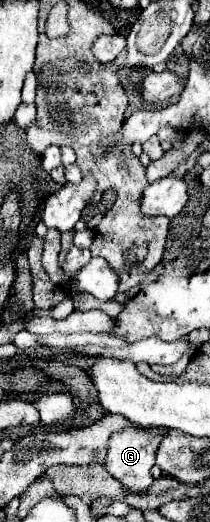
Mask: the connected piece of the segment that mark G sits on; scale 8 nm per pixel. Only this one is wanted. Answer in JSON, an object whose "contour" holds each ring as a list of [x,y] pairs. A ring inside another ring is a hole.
{"contour":[[[126,427],[122,431],[112,433],[110,441],[108,441],[108,455],[106,455],[106,469],[112,477],[116,477],[118,481],[122,481],[124,487],[142,493],[152,485],[152,475],[150,475],[150,467],[154,465],[154,455],[156,449],[162,441],[162,435],[158,429],[138,429],[138,427]]]}

